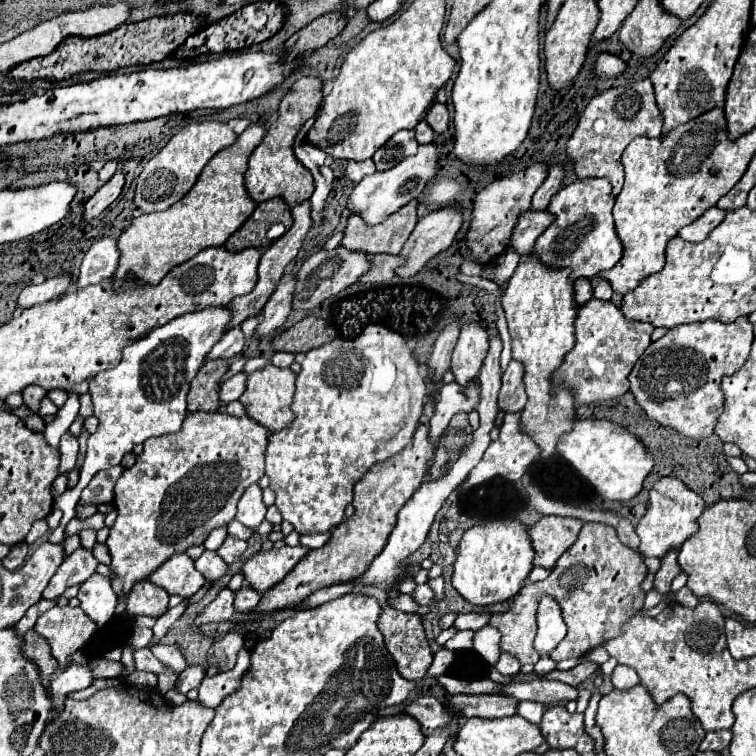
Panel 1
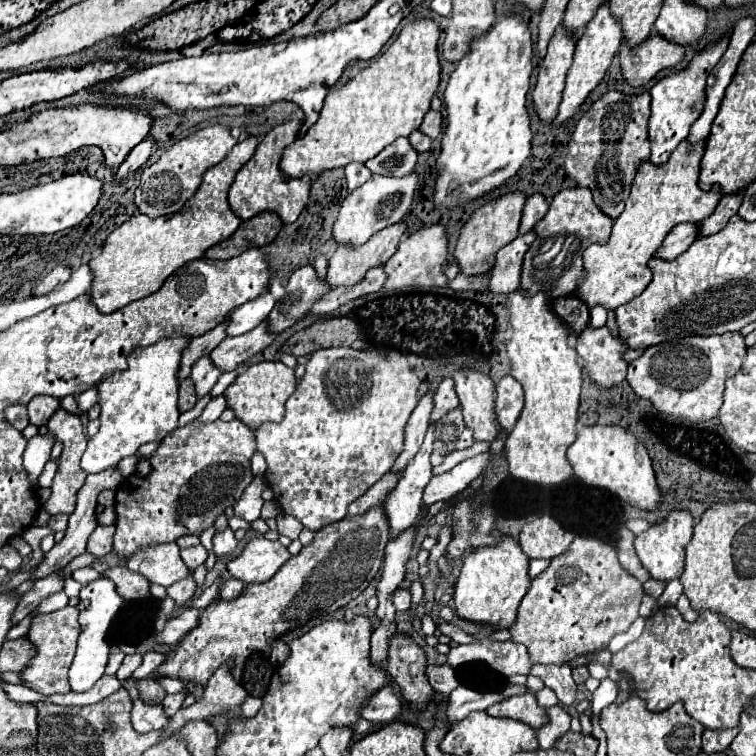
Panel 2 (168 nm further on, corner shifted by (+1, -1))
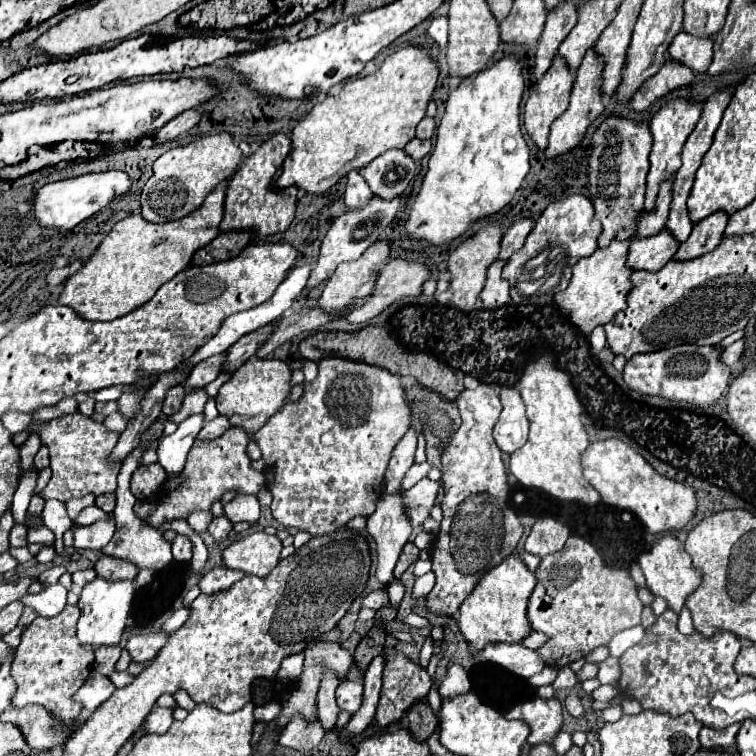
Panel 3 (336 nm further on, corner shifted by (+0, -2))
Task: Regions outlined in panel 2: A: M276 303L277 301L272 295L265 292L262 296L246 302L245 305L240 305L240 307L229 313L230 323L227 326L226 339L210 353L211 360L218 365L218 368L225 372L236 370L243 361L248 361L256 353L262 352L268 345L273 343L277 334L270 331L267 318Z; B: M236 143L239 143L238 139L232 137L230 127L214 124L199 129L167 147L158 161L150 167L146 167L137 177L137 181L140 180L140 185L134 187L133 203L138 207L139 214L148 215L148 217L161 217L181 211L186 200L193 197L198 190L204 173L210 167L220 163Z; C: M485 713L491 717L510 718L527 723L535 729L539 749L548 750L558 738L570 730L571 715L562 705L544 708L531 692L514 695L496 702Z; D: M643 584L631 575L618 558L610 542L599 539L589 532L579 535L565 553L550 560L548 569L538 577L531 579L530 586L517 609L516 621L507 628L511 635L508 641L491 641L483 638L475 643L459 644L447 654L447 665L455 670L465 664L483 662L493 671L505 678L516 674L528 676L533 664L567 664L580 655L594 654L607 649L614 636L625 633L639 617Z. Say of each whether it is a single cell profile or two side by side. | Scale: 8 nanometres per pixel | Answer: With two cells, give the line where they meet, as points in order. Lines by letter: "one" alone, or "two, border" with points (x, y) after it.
A: two, border (266, 317), (247, 332), (235, 336), (227, 336)
B: one
C: two, border (546, 708), (546, 719), (535, 730)
D: two, border (511, 640), (519, 642), (525, 647), (529, 661), (532, 664)

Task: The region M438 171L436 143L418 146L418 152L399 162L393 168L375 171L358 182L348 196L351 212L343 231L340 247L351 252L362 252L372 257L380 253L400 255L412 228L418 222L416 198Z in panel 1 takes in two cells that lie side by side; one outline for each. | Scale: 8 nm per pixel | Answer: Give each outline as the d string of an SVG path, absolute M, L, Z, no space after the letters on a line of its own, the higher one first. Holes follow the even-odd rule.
M436 143L418 146L418 152L399 162L393 168L384 171L375 171L363 177L358 182L351 195L348 196L347 208L351 215L357 215L366 224L366 227L375 227L383 223L387 217L395 214L406 204L412 203L423 192L426 184L438 171L438 149Z
M413 200L375 227L366 227L357 215L349 216L340 247L351 252L362 252L370 257L380 253L400 255L412 228L418 222L417 204Z

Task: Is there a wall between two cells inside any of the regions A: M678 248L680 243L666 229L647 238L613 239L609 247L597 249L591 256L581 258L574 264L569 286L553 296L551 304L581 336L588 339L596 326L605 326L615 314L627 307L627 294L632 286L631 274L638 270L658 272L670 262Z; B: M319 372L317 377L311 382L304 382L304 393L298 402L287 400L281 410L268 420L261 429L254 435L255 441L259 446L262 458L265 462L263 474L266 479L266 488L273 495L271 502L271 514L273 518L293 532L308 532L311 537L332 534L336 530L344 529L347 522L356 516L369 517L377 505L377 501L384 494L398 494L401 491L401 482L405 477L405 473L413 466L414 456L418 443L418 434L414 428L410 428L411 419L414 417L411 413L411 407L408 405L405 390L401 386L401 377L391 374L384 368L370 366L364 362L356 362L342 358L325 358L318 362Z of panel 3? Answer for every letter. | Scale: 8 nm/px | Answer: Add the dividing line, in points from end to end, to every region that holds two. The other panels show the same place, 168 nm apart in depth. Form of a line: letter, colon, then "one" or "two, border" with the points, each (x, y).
A: two, border (632, 239), (626, 252), (625, 264), (634, 270)
B: two, border (410, 428), (396, 443), (391, 452), (383, 475), (381, 488), (384, 493)

